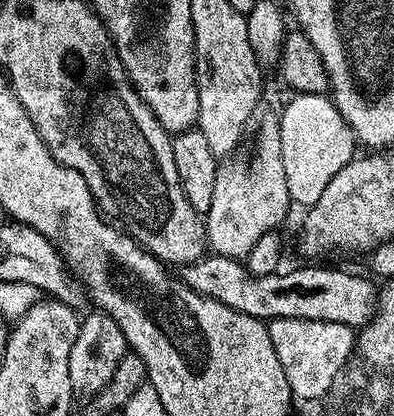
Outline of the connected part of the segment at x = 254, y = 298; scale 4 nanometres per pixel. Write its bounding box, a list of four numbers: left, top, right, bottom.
[179,253,378,328]

